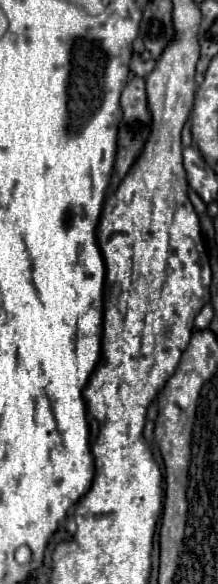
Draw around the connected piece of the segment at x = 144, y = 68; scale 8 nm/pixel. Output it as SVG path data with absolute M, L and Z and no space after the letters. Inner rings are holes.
M134 55L134 57L132 57L132 65L130 65L130 69L132 69L138 77L148 77L148 75L152 73L154 67L156 67L156 61L154 61L154 59L144 61L140 55Z

